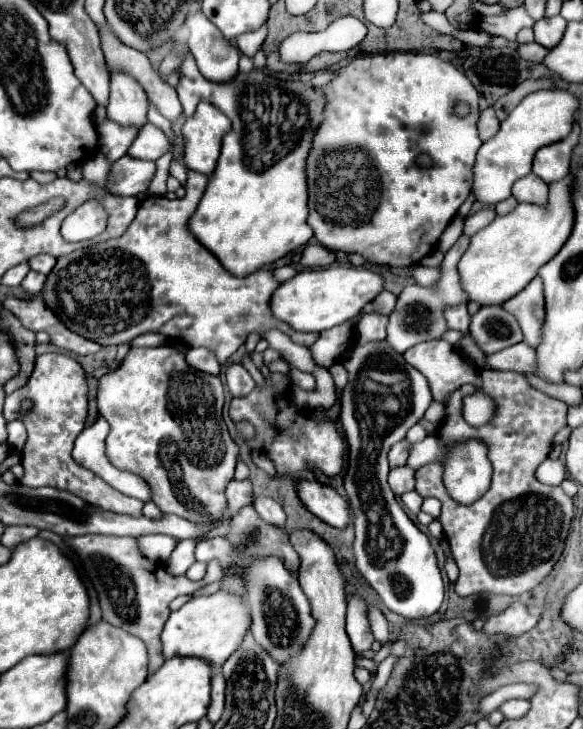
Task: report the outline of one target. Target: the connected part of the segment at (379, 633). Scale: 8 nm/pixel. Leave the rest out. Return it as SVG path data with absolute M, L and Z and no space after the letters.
M369 606L369 622L371 622L371 632L373 632L375 640L381 644L387 644L389 642L389 624L379 608Z

